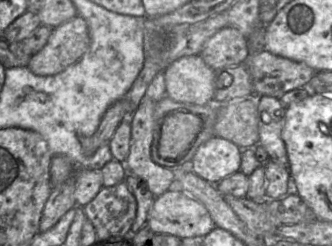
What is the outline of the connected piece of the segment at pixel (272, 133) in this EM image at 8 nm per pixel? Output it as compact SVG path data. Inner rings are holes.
M261 96L258 100L257 111L259 143L268 152L270 160L289 170L287 150L282 139L286 115L285 107L280 99Z

